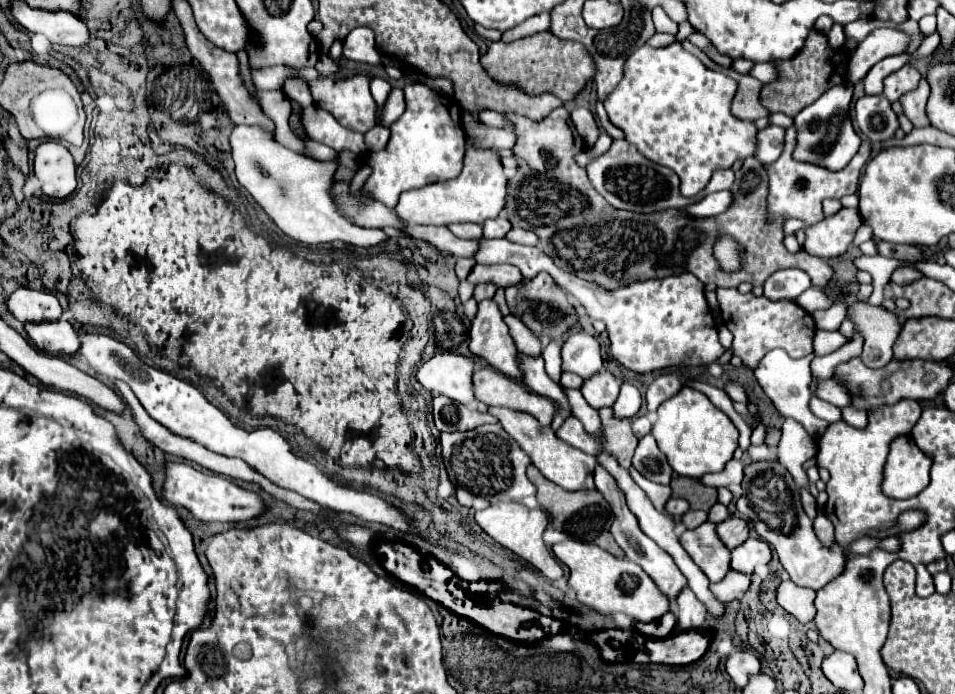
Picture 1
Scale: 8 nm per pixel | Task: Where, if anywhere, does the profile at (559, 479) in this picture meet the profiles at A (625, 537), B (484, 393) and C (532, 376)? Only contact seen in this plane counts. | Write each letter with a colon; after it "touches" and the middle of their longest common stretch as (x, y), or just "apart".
A: touches (593, 477)
B: touches (522, 412)
C: apart

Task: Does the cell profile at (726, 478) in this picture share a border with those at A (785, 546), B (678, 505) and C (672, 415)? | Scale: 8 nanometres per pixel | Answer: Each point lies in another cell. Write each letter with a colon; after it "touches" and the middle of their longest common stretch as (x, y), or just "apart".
A: touches (742, 481)
B: apart
C: touches (718, 471)

